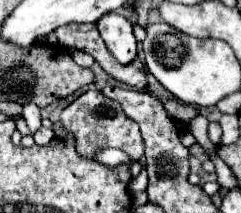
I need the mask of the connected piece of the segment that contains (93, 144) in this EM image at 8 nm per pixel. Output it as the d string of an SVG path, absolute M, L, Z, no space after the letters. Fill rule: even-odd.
M87 91L83 95L79 95L73 103L69 103L63 113L61 113L61 123L75 135L77 139L77 153L85 159L93 159L91 155L95 155L101 149L107 147L117 147L121 151L125 151L127 155L131 155L131 159L139 161L143 159L143 139L139 135L139 125L133 119L127 119L127 115L123 115L119 103L115 103L113 99L105 97L99 91Z

